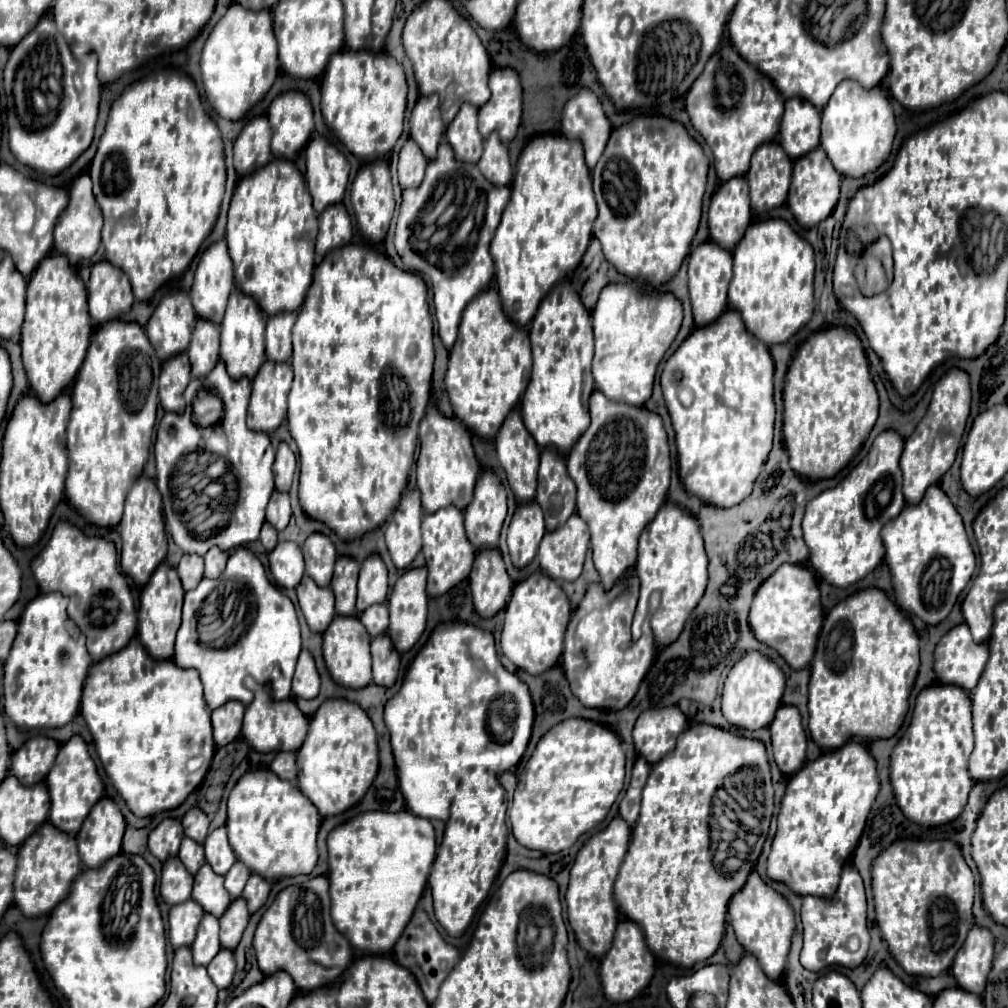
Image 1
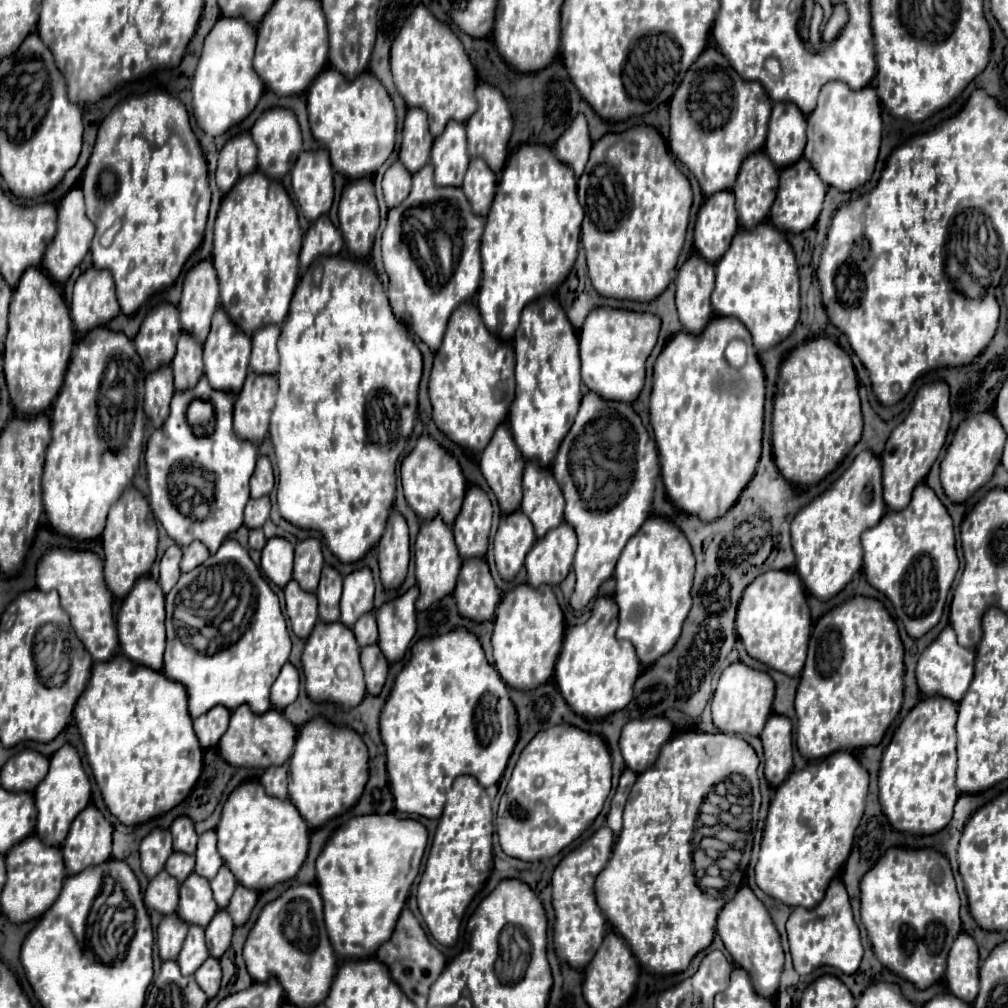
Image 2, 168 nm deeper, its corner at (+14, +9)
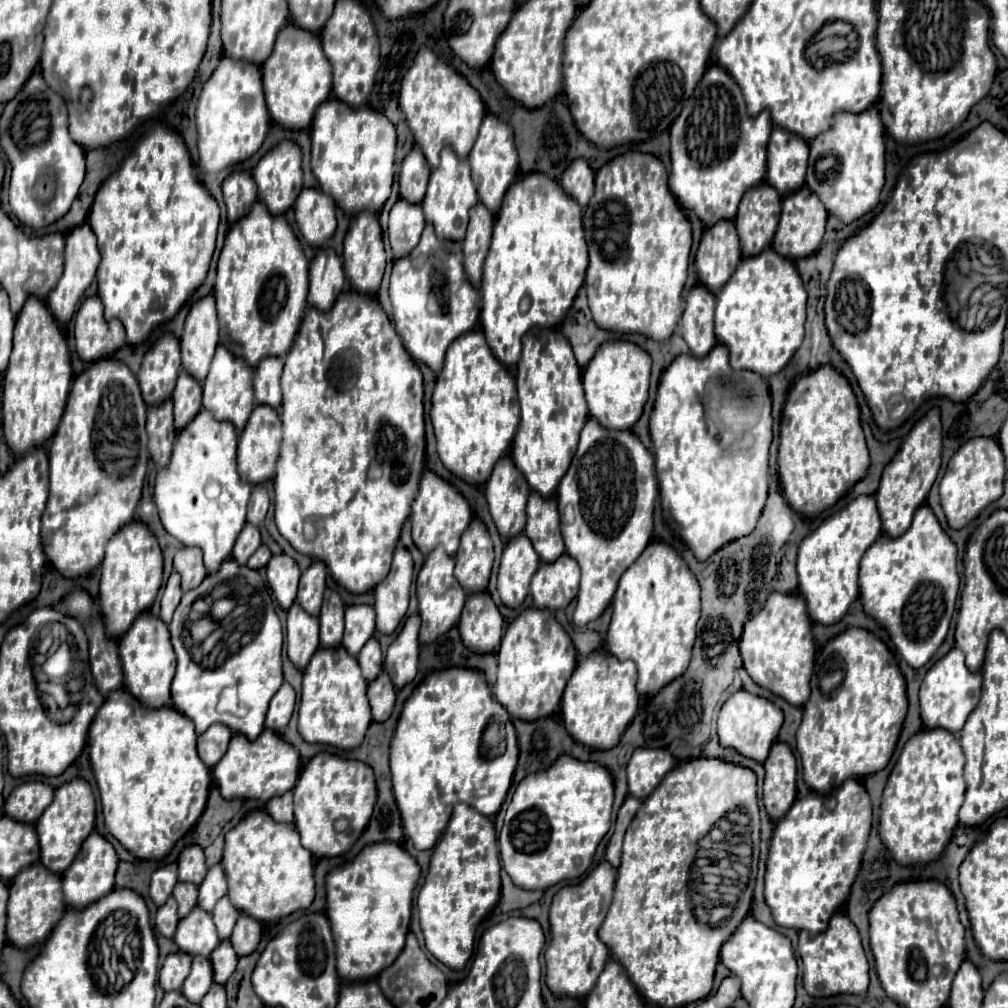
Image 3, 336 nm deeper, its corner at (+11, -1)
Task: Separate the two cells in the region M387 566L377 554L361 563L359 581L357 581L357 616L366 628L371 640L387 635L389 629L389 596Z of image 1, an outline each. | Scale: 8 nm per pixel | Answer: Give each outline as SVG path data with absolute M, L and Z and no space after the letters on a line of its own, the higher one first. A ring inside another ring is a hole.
M377 554L361 563L359 581L357 581L357 616L360 616L371 605L387 602L389 596L387 566Z
M387 602L371 605L364 613L359 616L359 621L366 628L371 640L380 635L387 635L389 629L389 610Z

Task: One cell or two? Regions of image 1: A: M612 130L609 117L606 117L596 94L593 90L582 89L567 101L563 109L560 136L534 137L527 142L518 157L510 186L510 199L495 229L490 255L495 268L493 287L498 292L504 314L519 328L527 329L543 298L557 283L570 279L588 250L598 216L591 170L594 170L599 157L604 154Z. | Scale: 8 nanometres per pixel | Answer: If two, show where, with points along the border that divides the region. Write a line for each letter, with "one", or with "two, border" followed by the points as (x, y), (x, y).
A: two, border (561, 134), (568, 138), (576, 139), (579, 142), (582, 147), (585, 165), (590, 170)

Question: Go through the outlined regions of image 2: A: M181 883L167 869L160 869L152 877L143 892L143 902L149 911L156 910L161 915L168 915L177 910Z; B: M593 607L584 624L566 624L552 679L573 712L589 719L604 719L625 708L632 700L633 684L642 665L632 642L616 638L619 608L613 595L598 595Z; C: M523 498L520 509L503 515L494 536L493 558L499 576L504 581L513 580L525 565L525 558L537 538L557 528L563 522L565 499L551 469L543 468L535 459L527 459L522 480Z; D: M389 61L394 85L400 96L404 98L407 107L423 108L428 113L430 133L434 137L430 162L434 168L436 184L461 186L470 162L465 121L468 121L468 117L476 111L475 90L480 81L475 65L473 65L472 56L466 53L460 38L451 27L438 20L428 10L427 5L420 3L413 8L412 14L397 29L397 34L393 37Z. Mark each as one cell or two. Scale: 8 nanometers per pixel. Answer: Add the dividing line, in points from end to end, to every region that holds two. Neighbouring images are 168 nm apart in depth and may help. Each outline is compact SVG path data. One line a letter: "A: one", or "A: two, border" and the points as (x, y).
A: one
B: one
C: two, border (520, 508), (531, 523), (537, 537)
D: two, border (464, 123), (450, 119), (439, 134), (434, 137)

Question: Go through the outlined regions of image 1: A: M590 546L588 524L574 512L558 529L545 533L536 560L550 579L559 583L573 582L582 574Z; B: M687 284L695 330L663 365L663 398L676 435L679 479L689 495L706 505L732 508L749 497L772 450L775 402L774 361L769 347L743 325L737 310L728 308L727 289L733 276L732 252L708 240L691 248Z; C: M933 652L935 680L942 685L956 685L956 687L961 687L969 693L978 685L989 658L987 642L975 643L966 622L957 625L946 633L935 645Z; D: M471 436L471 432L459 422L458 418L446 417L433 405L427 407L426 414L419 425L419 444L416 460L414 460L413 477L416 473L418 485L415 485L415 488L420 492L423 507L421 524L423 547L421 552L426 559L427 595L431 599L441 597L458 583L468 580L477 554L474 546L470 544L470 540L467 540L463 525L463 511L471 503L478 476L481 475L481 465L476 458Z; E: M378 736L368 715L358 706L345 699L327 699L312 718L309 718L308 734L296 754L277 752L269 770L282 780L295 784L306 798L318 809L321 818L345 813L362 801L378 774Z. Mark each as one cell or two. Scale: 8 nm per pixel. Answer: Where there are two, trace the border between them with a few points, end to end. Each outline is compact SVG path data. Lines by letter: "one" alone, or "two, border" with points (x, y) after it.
A: one
B: two, border (727, 307), (710, 324), (695, 328)
C: one
D: two, border (462, 511), (450, 505), (442, 507), (433, 513), (423, 514)
E: two, border (296, 754), (295, 762), (298, 771), (295, 783)

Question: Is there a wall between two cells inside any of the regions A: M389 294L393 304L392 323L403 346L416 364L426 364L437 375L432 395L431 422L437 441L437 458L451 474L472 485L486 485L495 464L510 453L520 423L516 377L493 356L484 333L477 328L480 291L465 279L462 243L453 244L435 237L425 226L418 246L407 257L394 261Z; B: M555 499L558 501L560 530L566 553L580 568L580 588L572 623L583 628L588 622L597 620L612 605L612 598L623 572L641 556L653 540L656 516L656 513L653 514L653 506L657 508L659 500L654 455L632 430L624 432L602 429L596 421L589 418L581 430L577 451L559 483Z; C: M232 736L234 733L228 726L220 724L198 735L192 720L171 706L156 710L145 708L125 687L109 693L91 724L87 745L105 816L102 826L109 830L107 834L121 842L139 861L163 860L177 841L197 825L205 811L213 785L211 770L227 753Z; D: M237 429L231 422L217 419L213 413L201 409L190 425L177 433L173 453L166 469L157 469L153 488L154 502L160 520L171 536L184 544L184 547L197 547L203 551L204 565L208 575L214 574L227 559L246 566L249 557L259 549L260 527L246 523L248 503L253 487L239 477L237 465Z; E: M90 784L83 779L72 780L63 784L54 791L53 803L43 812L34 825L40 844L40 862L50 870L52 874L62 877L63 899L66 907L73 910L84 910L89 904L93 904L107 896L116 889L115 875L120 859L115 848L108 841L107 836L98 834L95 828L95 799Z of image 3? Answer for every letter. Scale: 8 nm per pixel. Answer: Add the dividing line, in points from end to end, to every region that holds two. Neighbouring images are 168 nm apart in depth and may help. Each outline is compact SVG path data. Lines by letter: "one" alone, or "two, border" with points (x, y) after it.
A: two, border (476, 328), (474, 327), (462, 333), (447, 348), (443, 365), (437, 375)
B: one
C: two, border (198, 735), (195, 743), (196, 753), (211, 769)
D: two, border (246, 523), (234, 542), (231, 557)
E: two, border (96, 829), (82, 842), (73, 861), (62, 872), (61, 876)

